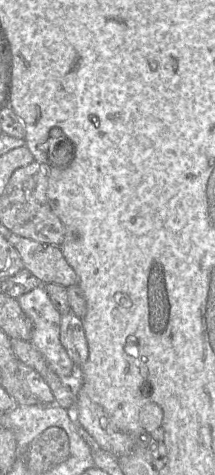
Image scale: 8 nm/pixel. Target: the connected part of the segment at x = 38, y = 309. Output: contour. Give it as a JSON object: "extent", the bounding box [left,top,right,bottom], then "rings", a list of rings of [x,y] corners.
{"extent":[17,285,80,388],"rings":[[[40,285],[17,298],[19,305],[32,322],[30,343],[44,356],[49,367],[63,380],[70,382],[72,388],[80,387],[80,369],[69,357],[60,341],[61,314],[53,306],[45,288]]]}

